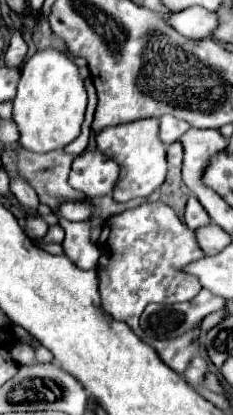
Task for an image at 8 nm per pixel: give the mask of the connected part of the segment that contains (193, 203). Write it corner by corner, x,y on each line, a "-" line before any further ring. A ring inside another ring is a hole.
189,197
187,205
185,205
185,223
187,223
189,229
197,229
197,227
203,227
203,225
211,223
207,211
197,201
197,197

